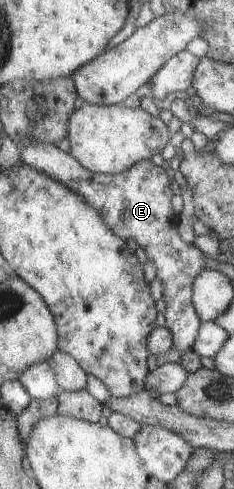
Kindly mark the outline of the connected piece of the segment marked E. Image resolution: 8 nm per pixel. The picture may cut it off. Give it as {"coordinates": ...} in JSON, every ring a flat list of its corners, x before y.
{"coordinates":[[27,140,18,149,23,163,47,174,49,178,55,178,55,182,63,182,69,190,75,190,75,194,79,194,91,208,99,210,103,222,119,238,132,241,135,246,145,250,146,258,155,264,156,276,164,286,163,295,167,304,165,326,173,334,173,348,181,354,193,349,203,321,194,307,194,281,199,272,205,270,209,256,179,236,179,216,171,206,173,192,169,188,165,169,155,166,151,160,141,160,119,174,95,173,87,170,74,155,60,150,57,145]]}

